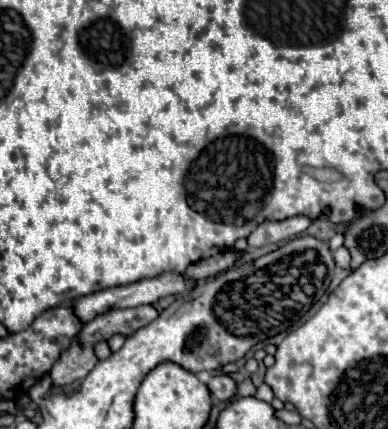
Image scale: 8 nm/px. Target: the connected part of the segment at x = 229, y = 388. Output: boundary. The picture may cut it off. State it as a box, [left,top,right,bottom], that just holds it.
[208,375,236,401]

